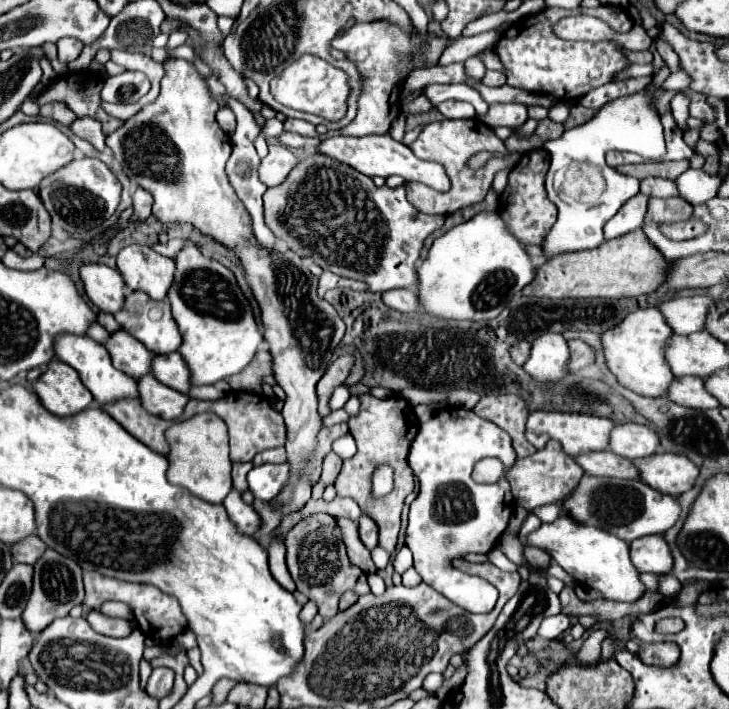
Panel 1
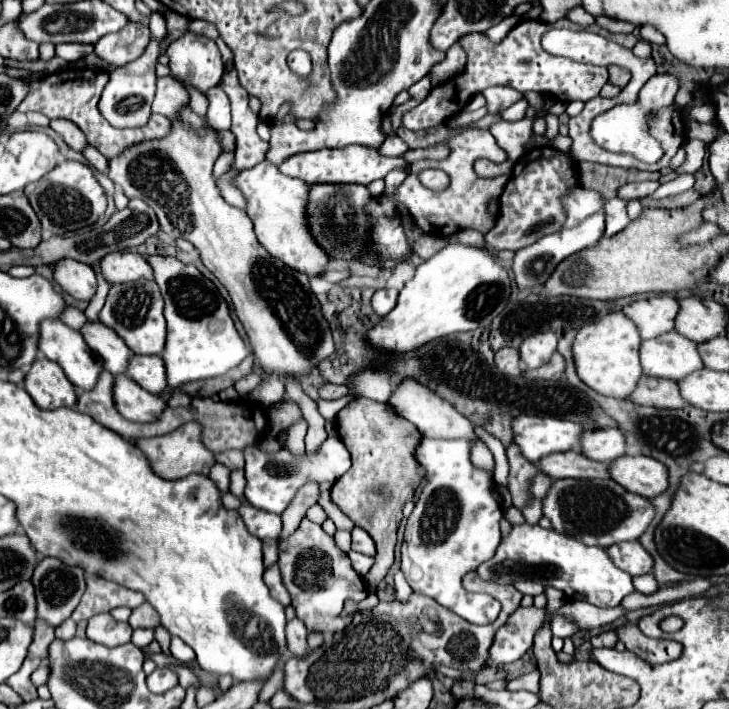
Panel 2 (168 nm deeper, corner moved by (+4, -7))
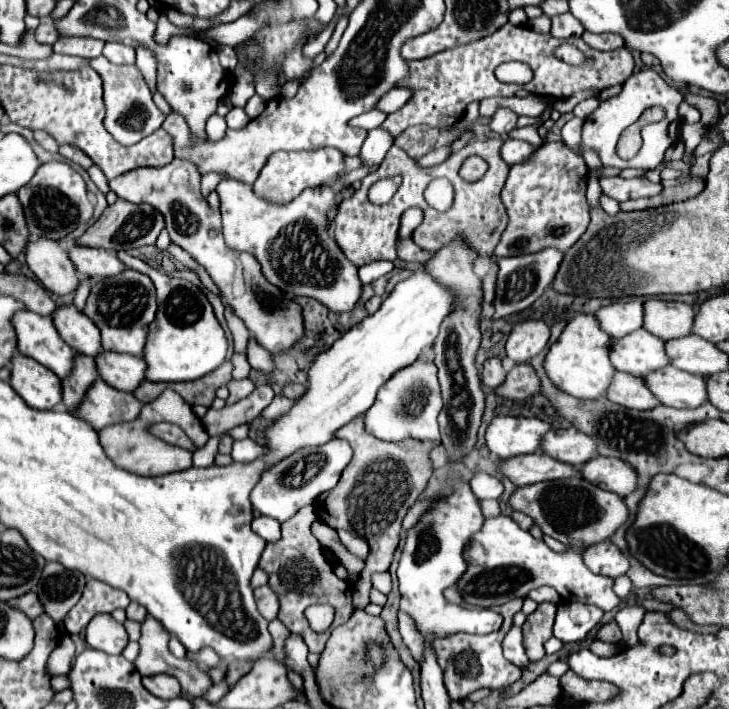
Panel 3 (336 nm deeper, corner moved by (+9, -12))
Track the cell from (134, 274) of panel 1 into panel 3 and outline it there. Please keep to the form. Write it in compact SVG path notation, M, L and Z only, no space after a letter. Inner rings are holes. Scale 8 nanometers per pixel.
M72 244L68 248L68 256L76 270L84 276L116 276L118 272L126 270L126 266L116 258L114 252L104 248L84 248L80 244Z

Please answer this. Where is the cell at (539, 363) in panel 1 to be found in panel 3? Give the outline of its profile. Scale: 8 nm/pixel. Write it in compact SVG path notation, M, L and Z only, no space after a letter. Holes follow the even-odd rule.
M542 320L518 322L506 340L506 354L516 364L528 362L546 346L548 338L550 338L550 328L546 326L546 322Z

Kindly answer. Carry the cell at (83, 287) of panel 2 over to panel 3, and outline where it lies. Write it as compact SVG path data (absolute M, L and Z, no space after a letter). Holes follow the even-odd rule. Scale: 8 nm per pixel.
M40 238L36 242L26 244L26 264L36 274L36 278L46 286L48 292L68 294L78 288L78 276L74 264L66 256L66 250L54 242Z

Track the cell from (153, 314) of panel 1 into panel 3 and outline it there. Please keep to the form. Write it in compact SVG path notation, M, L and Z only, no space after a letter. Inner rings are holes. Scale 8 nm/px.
M126 270L110 278L98 278L82 312L98 326L104 350L142 356L146 326L154 320L156 314L156 288L146 274L136 270Z

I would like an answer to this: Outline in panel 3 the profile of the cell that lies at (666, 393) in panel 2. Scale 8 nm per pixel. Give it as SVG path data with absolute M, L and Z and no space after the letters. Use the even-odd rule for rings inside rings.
M616 372L608 390L606 398L614 404L620 404L624 408L634 408L634 410L650 410L658 406L658 400L650 390L646 388L642 378L630 376L626 372Z

